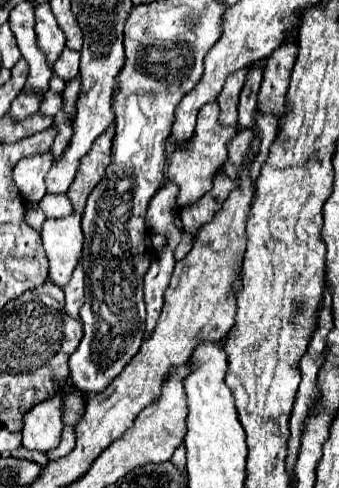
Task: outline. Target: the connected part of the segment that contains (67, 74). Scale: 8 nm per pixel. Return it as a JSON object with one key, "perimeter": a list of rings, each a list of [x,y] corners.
{"perimeter":[[[66,48],[66,50],[60,54],[58,62],[56,62],[53,67],[54,73],[62,78],[65,82],[68,82],[78,76],[79,69],[80,52],[70,50],[70,48]]]}

